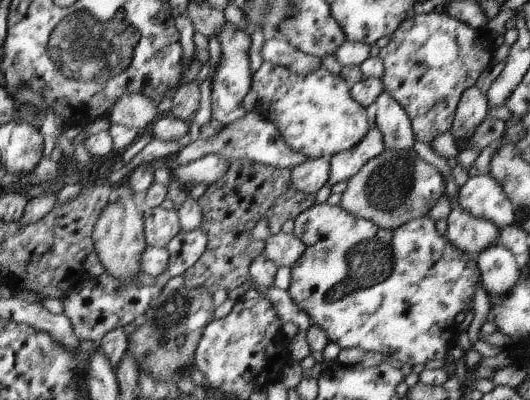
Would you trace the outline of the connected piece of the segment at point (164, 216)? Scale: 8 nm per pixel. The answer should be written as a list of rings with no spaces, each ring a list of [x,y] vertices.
[[[154,207],[142,216],[146,245],[165,247],[167,242],[180,230],[179,213]]]

